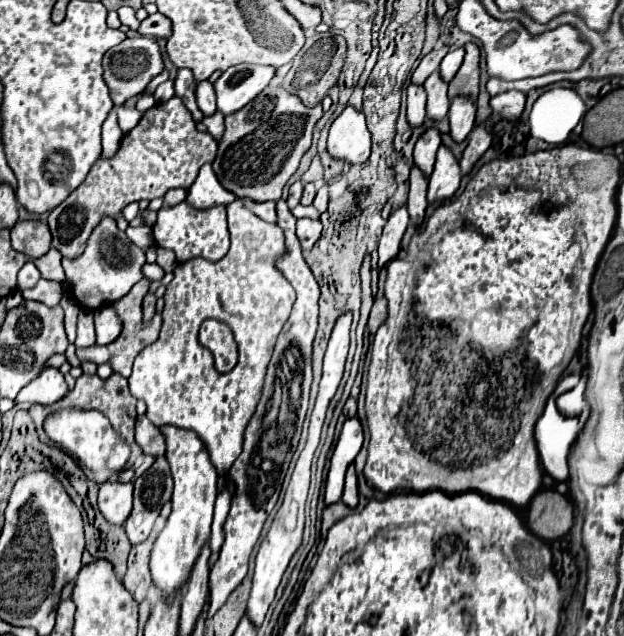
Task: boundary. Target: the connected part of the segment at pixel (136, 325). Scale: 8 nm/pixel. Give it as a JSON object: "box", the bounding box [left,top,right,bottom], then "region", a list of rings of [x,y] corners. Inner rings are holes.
{"box":[101,278,161,378],"region":[[[143,278],[141,282],[137,282],[137,286],[133,286],[133,290],[131,290],[125,298],[121,298],[121,302],[115,302],[115,304],[113,304],[113,310],[115,310],[115,312],[121,316],[121,320],[123,320],[123,332],[121,332],[121,336],[119,336],[113,344],[101,346],[101,364],[103,364],[103,362],[109,362],[109,364],[113,366],[113,370],[115,370],[117,374],[121,374],[123,378],[129,378],[129,376],[131,376],[131,366],[133,366],[135,356],[137,356],[145,346],[153,344],[153,342],[159,338],[161,316],[157,314],[157,316],[153,316],[153,320],[145,322],[145,320],[143,320],[143,312],[141,312],[141,302],[143,302],[145,294],[149,292],[149,284],[151,284],[151,280]]]}

